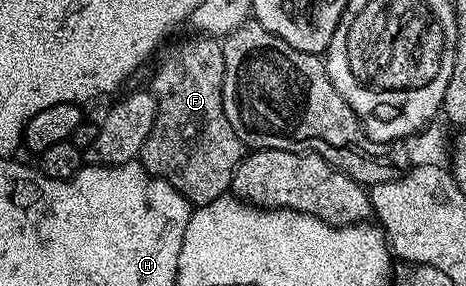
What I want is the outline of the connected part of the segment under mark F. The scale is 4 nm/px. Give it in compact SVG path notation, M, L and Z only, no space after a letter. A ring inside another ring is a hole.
M205 34L195 37L168 49L154 72L154 125L142 143L140 163L153 176L168 181L191 205L197 206L231 191L244 145L224 114L222 45Z

